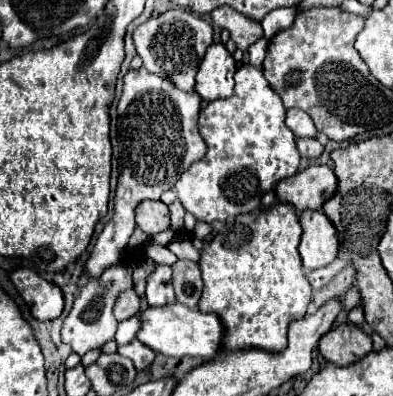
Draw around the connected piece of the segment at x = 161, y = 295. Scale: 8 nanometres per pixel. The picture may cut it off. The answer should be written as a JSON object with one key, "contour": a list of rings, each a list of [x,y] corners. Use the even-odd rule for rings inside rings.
{"contour":[[[155,266],[155,270],[147,278],[145,298],[149,306],[165,306],[173,302],[169,300],[169,288],[171,288],[171,266]]]}

